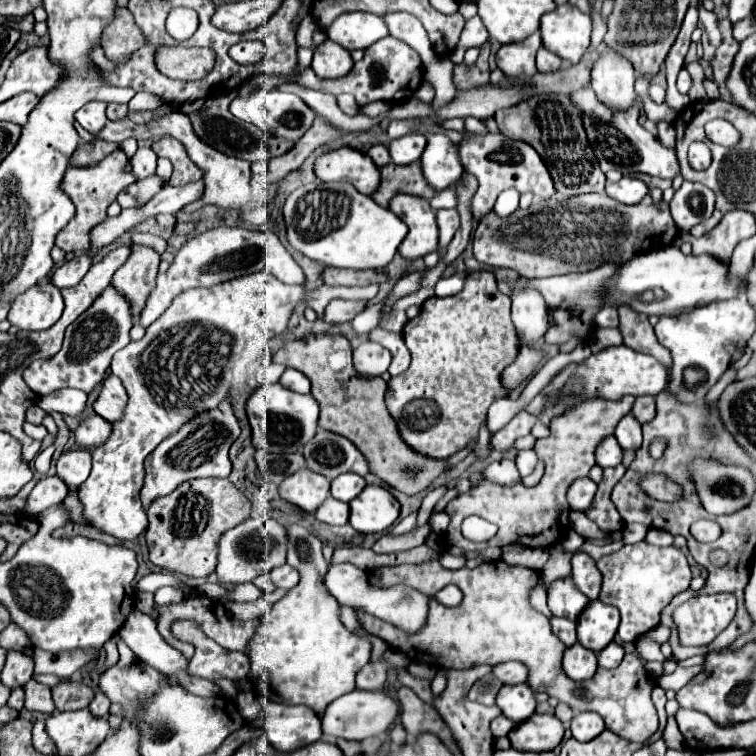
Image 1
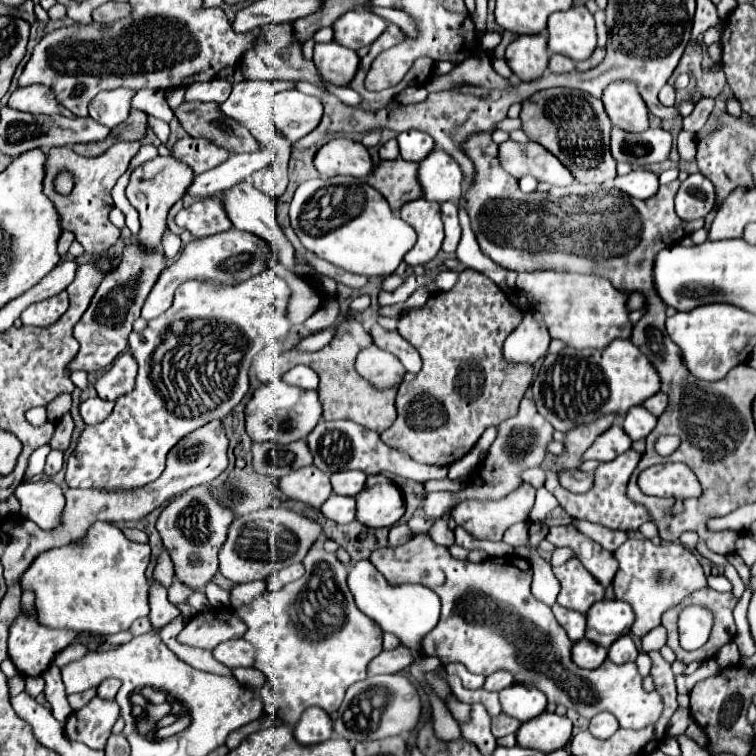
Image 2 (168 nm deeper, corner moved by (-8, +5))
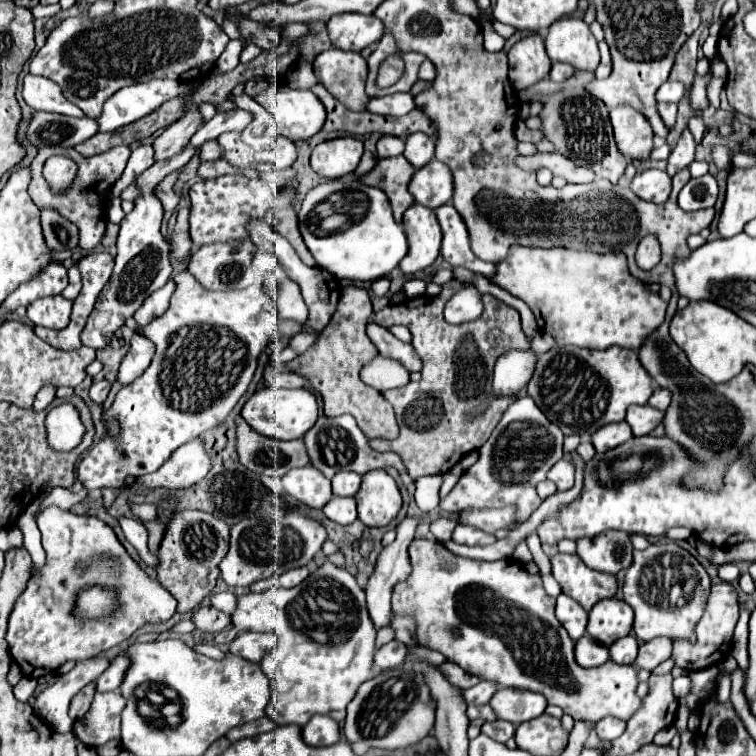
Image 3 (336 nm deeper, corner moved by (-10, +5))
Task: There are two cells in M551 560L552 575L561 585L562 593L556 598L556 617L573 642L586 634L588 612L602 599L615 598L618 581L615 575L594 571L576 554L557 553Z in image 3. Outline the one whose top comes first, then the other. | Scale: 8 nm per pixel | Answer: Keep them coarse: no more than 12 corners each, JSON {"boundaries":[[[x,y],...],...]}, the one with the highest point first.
{"boundaries":[[[557,553],[552,575],[585,611],[615,598],[615,575],[594,571],[576,554]],[[563,592],[556,617],[573,642],[586,634],[588,612]]]}

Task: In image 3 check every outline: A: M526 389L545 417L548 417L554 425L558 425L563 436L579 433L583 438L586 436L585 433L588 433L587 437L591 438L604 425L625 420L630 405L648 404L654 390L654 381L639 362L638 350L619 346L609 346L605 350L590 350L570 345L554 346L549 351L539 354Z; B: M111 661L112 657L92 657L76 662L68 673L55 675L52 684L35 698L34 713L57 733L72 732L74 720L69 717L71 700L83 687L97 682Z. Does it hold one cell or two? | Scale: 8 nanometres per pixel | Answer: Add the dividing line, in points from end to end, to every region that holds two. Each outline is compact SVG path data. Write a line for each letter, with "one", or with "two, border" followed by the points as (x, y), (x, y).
A: one
B: one

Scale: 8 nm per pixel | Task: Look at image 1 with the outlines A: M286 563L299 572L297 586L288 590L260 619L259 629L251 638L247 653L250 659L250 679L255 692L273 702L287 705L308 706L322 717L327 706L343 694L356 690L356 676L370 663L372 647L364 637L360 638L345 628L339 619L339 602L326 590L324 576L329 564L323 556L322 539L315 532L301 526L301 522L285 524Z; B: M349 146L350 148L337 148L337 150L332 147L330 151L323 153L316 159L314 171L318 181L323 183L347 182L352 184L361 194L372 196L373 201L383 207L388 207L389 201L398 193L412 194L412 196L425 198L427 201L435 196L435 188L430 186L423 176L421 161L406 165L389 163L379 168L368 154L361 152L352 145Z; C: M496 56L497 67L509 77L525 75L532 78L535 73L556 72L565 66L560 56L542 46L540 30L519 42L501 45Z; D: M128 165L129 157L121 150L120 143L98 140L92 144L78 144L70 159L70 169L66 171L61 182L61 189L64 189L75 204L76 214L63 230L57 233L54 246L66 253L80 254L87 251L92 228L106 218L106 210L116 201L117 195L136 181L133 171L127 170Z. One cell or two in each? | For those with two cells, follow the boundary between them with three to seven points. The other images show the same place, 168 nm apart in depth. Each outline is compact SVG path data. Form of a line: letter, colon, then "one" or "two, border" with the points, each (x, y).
A: one
B: two, border (380, 168), (380, 184), (371, 195)
C: two, border (541, 45), (535, 55), (535, 66), (538, 72)
D: two, border (120, 147), (111, 151), (92, 166), (70, 167)

